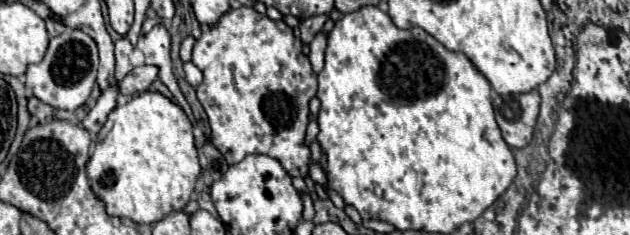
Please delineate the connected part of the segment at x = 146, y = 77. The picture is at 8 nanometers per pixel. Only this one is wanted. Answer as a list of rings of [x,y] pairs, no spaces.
[[[140,65],[140,67],[134,67],[126,77],[124,81],[120,81],[120,93],[122,95],[136,95],[136,93],[142,93],[146,91],[154,79],[158,79],[158,67],[156,65]]]

